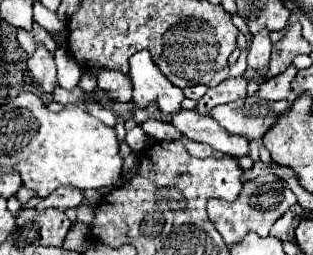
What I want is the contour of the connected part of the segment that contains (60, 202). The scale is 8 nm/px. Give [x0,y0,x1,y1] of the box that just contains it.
[38,186,84,210]

